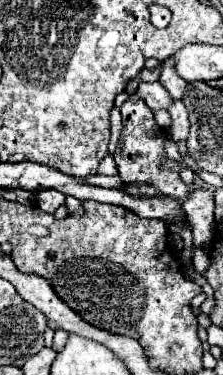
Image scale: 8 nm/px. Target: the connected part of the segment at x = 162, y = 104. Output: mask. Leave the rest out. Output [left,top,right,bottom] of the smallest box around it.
[138,81,172,109]

